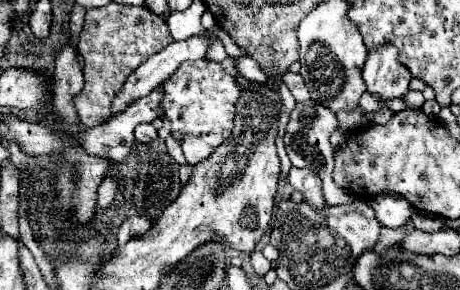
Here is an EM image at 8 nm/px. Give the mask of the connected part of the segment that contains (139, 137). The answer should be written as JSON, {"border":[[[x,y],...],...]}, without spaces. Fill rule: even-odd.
{"border":[[[141,124],[135,128],[135,140],[141,144],[151,144],[157,138],[157,130],[151,124]]]}

